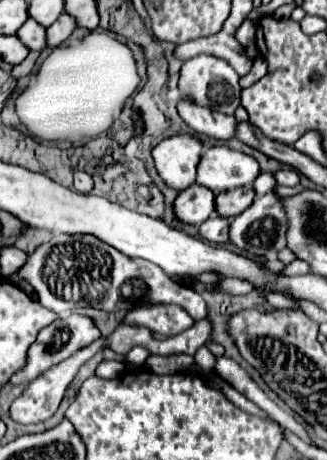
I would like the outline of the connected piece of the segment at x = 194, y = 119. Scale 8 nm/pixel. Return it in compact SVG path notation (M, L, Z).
M187 99L179 101L177 111L181 119L199 135L219 141L229 141L237 135L237 119L233 115L221 115L217 111L209 111L209 107L197 107Z

